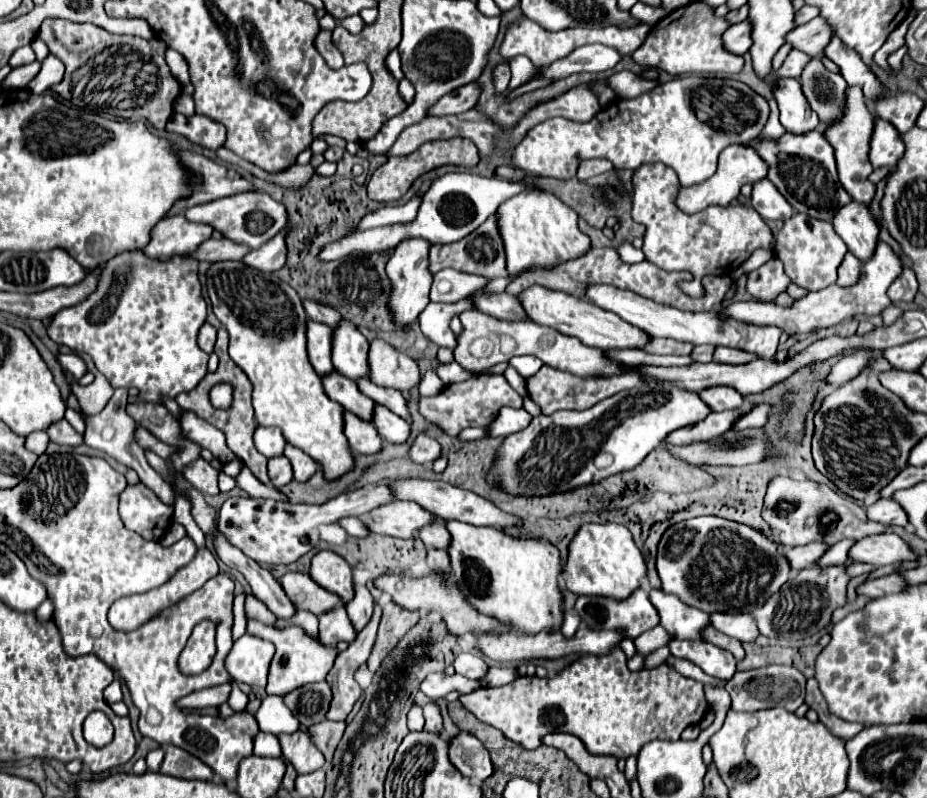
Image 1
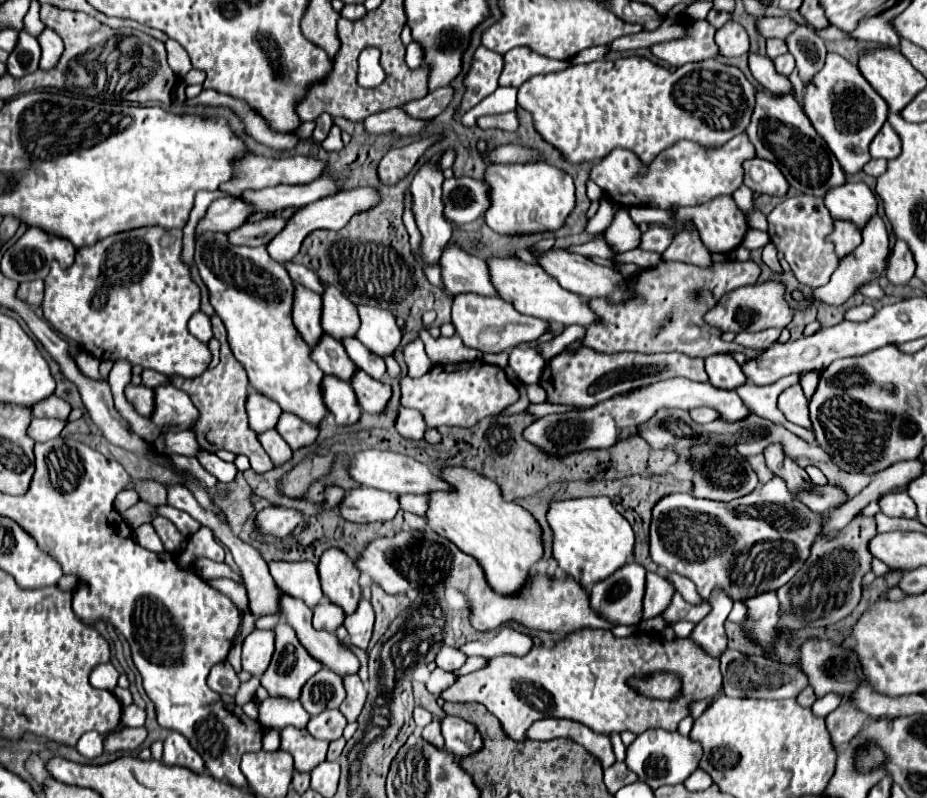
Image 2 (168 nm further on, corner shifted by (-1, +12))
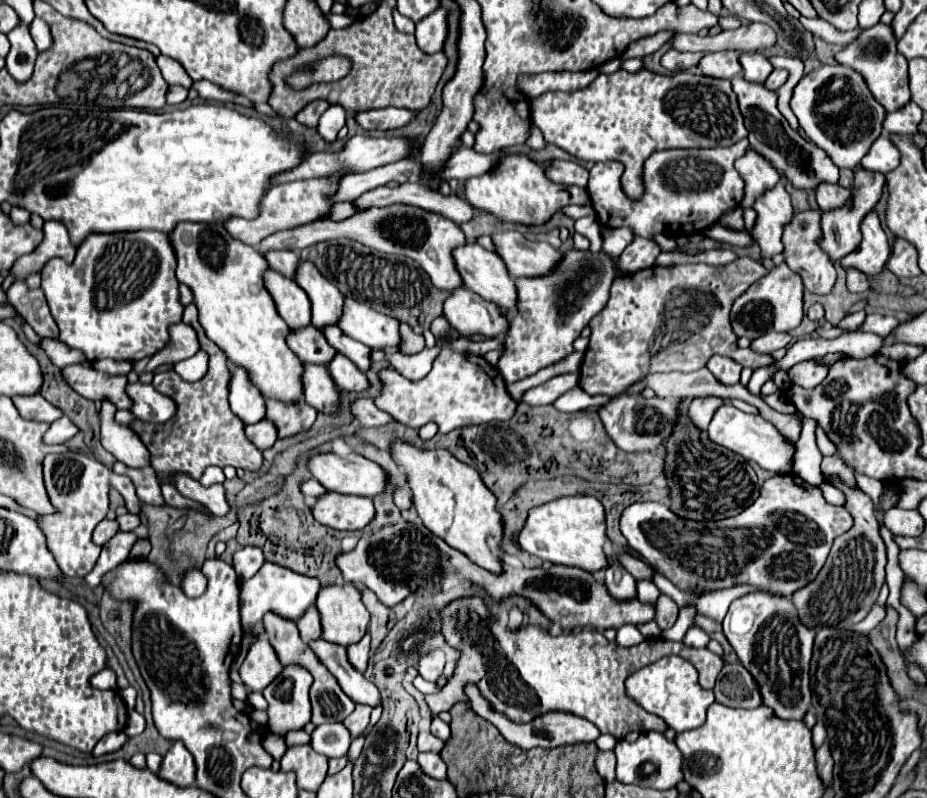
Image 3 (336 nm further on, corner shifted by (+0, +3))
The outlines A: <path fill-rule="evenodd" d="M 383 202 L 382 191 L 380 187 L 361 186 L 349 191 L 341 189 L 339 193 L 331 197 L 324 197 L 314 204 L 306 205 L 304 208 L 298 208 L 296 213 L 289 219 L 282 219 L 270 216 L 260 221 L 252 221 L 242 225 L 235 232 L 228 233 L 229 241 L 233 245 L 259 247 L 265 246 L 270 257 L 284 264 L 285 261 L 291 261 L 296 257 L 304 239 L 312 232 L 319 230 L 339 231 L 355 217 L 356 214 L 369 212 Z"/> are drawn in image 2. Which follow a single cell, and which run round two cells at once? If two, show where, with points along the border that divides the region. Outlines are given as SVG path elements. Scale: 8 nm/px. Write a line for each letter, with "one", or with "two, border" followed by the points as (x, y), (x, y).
A: two, border (287, 220), (286, 226), (264, 245)

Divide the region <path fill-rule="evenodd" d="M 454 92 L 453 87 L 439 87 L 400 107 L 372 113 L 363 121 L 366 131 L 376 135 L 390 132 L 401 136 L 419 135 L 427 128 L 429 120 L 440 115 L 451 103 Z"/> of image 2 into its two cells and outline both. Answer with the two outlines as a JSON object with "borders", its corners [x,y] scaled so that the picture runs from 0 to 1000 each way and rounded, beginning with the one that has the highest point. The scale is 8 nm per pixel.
{"borders":[[[[474,109],[469,114],[463,114],[458,122],[439,127],[431,134],[449,150],[465,150],[487,129],[490,115],[489,109]]],[[[433,134],[401,142],[392,153],[395,164],[401,168],[413,169],[426,165],[433,170],[452,169],[463,155],[463,150],[449,150],[441,147]]]]}

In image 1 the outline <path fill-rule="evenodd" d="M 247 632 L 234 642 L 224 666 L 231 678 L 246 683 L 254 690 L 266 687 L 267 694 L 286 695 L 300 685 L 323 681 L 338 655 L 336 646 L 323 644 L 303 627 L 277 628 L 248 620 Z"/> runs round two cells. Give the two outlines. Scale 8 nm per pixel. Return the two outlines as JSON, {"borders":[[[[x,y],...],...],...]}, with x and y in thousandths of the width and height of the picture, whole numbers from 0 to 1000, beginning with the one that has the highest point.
{"borders":[[[[268,777],[265,787],[266,794],[291,803],[298,812],[289,843],[288,870],[304,872],[313,868],[315,863],[320,863],[324,858],[348,853],[365,821],[362,810],[348,807],[344,797],[337,798],[327,786],[318,784],[304,788]]],[[[264,793],[252,805],[249,816],[247,816],[243,826],[242,835],[254,853],[265,856],[274,865],[278,862],[283,865],[288,860],[290,837],[297,817],[298,812],[291,803]]]]}

